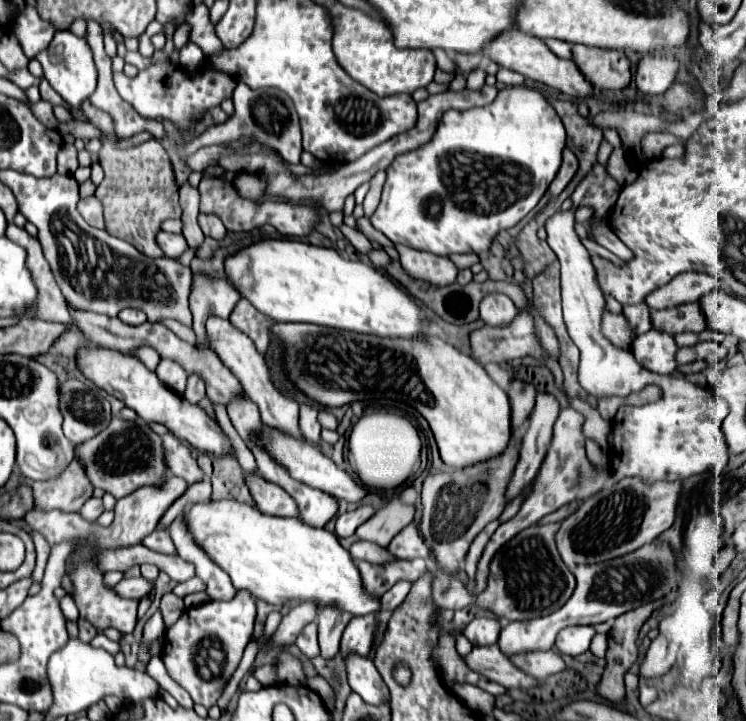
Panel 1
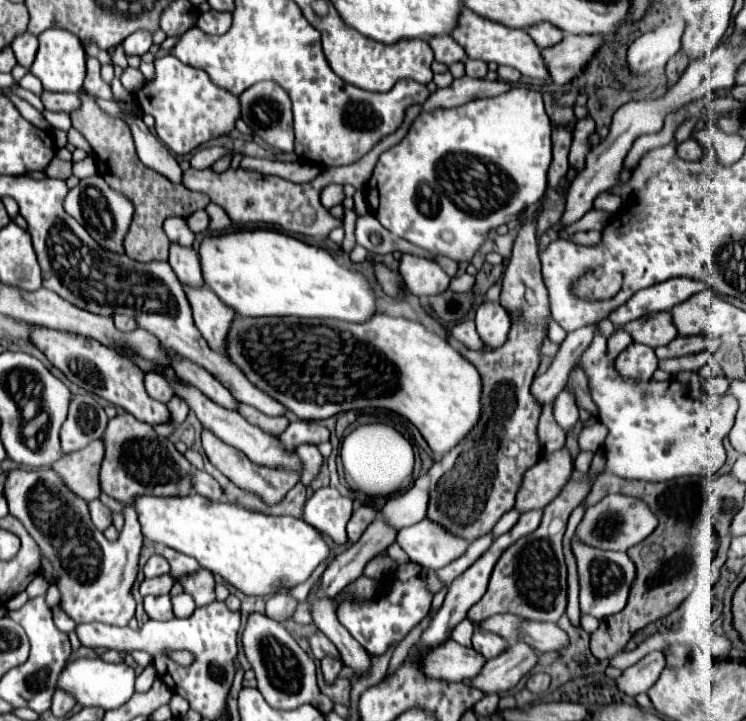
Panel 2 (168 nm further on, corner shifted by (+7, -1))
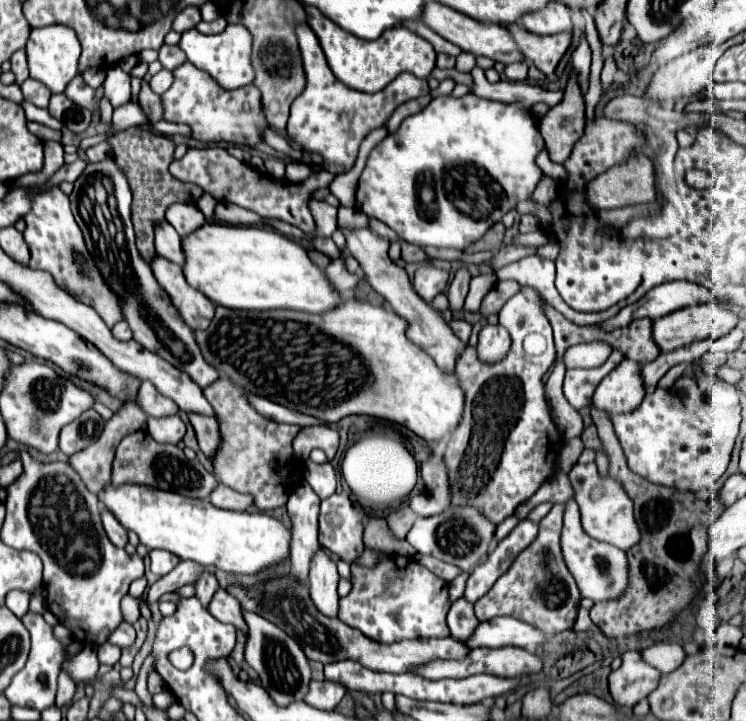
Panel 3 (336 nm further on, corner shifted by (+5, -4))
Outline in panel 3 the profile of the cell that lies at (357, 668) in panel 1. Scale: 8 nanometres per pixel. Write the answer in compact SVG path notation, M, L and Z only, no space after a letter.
M318 548L310 562L310 596L316 608L326 616L338 614L338 578L336 562Z

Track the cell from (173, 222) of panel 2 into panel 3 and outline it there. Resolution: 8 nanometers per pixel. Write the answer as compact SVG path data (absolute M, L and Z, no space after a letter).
M172 204L172 206L168 206L166 220L176 228L176 232L180 236L192 234L196 228L200 228L206 222L204 214L198 210L196 204Z

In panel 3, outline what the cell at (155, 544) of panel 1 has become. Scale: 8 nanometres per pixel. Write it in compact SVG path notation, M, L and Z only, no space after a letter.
M202 574L196 580L196 598L200 600L200 604L204 604L204 608L208 608L208 600L212 600L212 596L216 594L216 588L220 588L220 584L214 574Z

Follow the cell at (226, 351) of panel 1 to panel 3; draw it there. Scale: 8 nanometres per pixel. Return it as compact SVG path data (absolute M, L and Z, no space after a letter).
M158 254L150 260L150 268L158 284L168 292L172 304L176 306L184 322L192 330L208 328L214 316L214 302L208 300L204 294L200 294L196 288L190 288L190 284L182 274L182 268L176 268L176 264L164 260Z

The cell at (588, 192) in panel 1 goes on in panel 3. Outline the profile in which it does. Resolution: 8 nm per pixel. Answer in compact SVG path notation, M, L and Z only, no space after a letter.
M586 36L580 38L580 44L574 48L572 52L572 64L574 68L580 72L580 84L582 84L582 90L586 92L588 90L588 76L590 76L590 62L592 62L592 50L588 46L588 40Z

